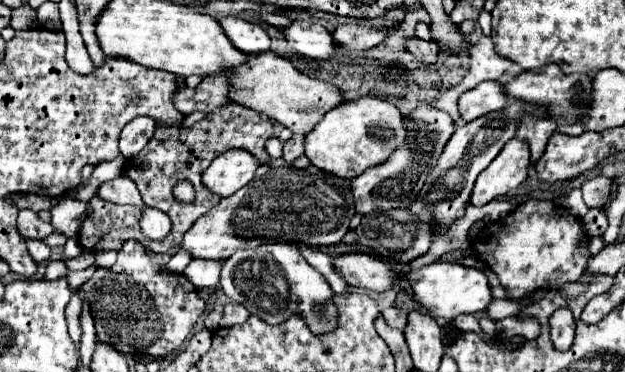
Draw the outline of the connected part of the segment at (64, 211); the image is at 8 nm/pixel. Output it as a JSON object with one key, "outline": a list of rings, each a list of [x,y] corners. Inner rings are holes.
{"outline":[[[69,197],[59,199],[59,203],[51,209],[51,225],[55,227],[55,231],[59,231],[65,237],[75,237],[79,223],[83,221],[83,215],[87,213],[87,203],[83,201],[75,201]]]}

